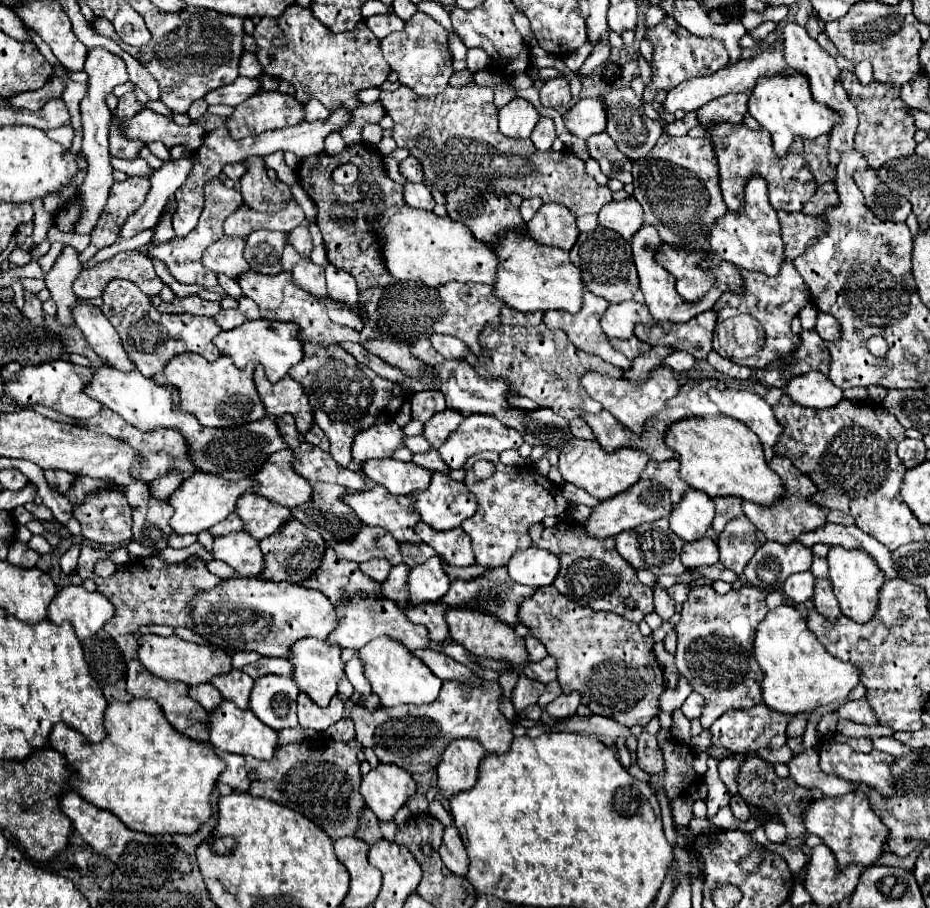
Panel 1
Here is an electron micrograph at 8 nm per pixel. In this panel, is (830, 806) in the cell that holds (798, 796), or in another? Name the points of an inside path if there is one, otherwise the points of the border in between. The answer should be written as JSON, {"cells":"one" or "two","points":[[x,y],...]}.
{"cells":"two","points":[[806,832],[806,827],[804,826],[804,816],[807,812],[807,809],[811,806],[811,803],[814,800]]}

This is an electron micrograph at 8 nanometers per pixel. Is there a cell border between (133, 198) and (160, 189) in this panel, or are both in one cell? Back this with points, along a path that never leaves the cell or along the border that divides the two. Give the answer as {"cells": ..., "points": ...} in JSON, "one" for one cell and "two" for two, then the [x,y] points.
{"cells":"two","points":[[120,238],[120,228],[123,227],[124,222],[132,215],[132,212],[142,207],[145,202],[150,189],[149,180],[146,178]]}

